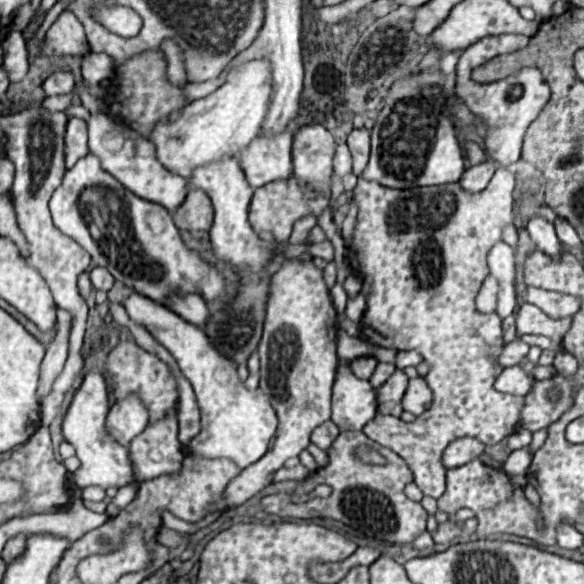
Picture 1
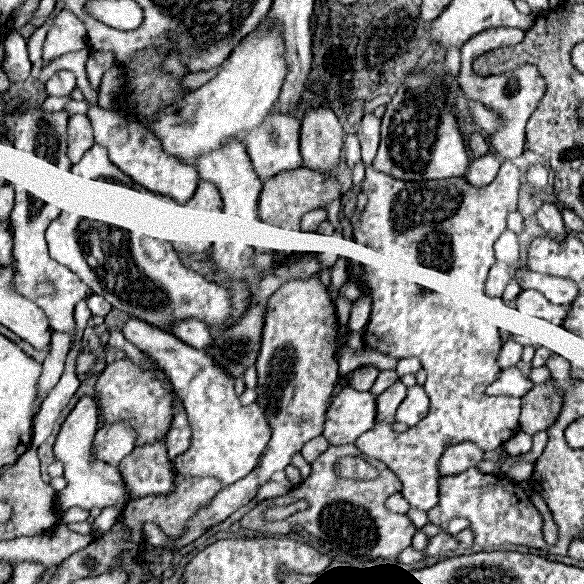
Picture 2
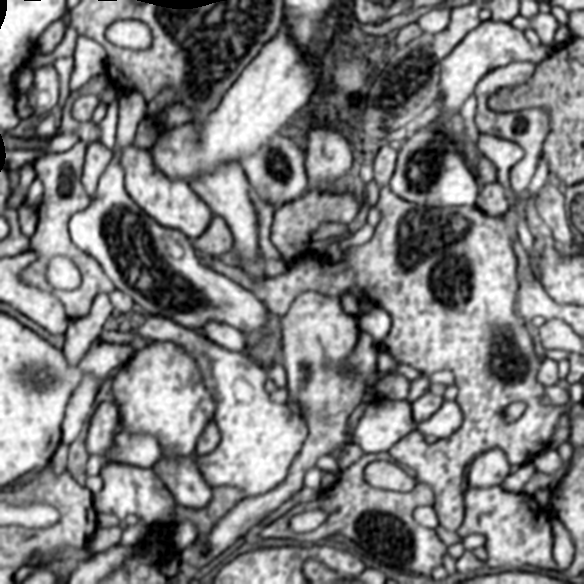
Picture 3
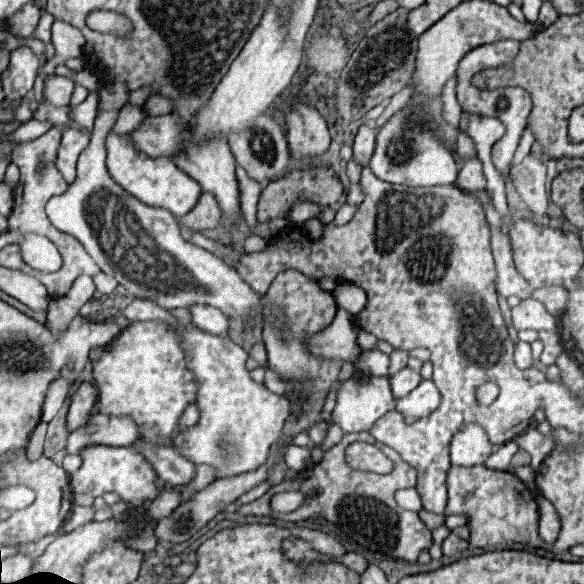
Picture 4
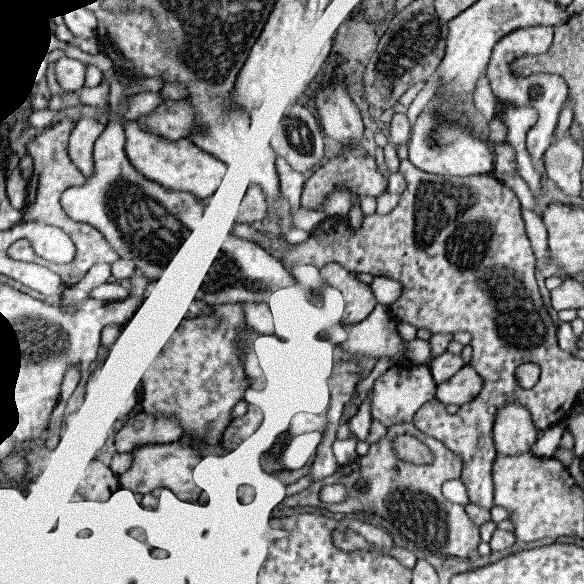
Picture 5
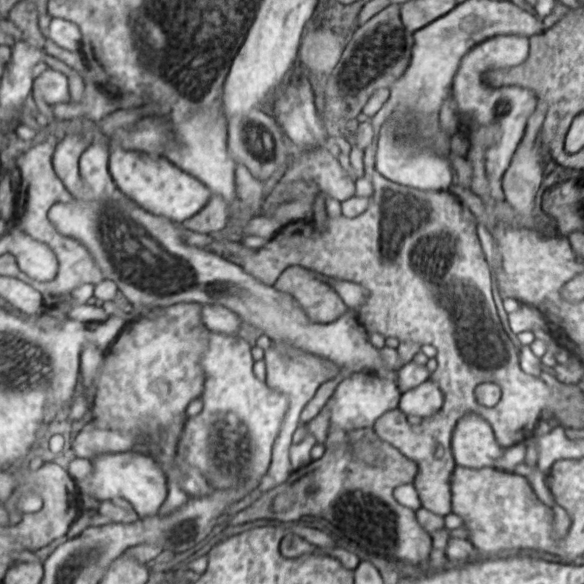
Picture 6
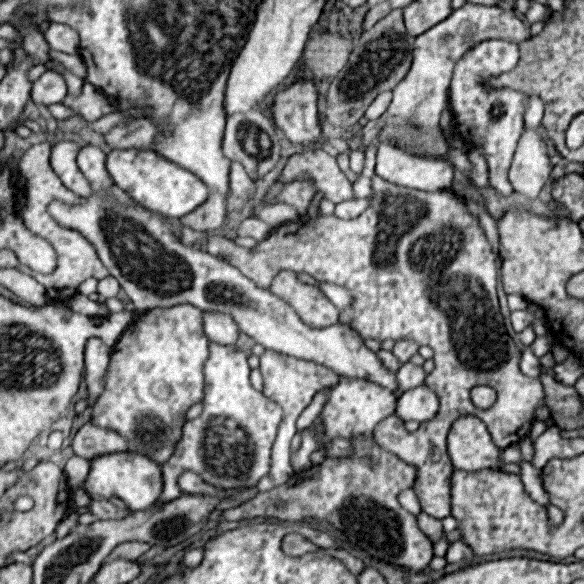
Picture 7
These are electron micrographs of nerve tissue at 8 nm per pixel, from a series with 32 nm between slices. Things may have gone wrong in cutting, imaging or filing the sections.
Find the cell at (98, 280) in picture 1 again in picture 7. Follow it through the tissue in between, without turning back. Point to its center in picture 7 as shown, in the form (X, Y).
(108, 289)

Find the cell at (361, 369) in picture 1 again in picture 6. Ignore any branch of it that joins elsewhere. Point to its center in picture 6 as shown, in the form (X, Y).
(391, 359)

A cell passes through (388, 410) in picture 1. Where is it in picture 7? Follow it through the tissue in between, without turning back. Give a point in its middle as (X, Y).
(410, 376)

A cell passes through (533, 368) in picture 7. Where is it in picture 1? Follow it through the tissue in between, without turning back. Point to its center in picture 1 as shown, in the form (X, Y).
(516, 352)

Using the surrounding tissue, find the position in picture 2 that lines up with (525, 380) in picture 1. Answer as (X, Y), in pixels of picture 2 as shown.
(518, 382)

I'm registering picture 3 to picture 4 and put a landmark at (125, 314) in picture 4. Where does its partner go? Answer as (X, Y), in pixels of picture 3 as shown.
(143, 333)

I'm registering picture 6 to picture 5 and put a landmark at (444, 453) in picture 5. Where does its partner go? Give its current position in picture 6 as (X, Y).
(400, 459)

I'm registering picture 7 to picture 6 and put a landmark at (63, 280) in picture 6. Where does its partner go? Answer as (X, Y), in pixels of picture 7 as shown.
(65, 273)

